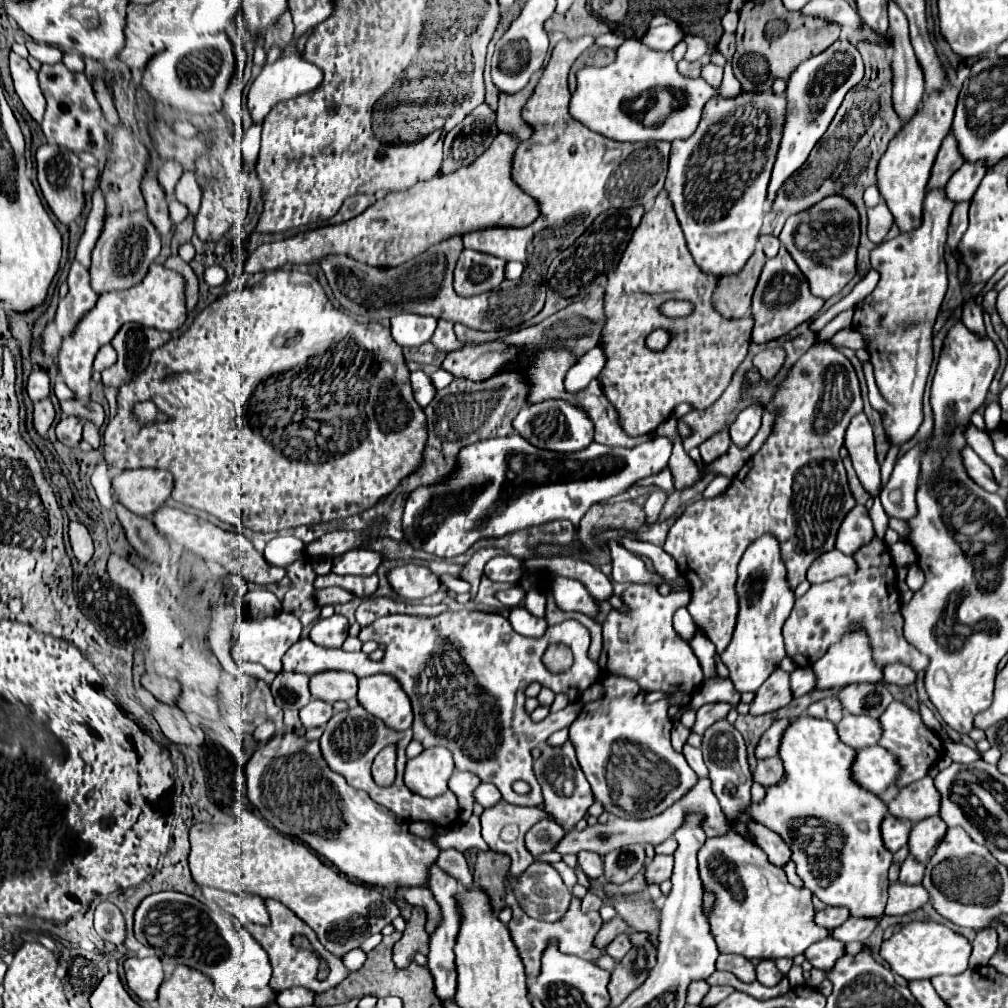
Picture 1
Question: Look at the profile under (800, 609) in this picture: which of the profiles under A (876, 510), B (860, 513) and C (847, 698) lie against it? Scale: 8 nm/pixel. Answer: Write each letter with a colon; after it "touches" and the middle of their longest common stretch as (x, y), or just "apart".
A: touches (879, 538)
B: touches (862, 545)
C: apart

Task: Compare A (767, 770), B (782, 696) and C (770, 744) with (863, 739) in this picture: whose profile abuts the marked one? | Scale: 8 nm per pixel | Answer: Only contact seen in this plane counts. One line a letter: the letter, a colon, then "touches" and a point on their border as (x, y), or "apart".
A: apart
B: apart
C: apart

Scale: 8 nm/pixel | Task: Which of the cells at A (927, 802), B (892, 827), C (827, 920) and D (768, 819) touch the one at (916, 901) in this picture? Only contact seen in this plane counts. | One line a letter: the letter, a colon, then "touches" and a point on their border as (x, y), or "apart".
A: apart
B: apart
C: apart
D: touches (887, 899)

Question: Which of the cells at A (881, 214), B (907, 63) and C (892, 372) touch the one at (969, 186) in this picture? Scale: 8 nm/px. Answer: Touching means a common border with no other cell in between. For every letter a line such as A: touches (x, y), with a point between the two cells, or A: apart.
A: apart
B: apart
C: touches (947, 197)

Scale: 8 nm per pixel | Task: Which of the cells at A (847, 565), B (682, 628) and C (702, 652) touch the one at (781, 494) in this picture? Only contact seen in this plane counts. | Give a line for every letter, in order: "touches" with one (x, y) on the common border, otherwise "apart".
A: touches (815, 560)
B: touches (691, 617)
C: touches (708, 637)

